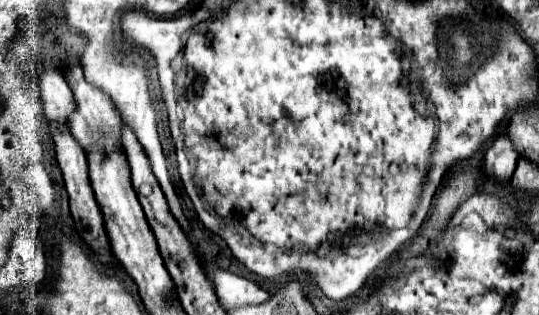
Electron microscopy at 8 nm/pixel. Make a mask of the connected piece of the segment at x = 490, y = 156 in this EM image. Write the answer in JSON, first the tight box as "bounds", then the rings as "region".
{"bounds":[484,135,518,183],"region":[[[502,135],[486,151],[484,175],[496,179],[498,183],[510,181],[510,177],[516,169],[516,161],[518,161],[518,153],[512,149],[512,143],[510,143],[508,135]]]}

